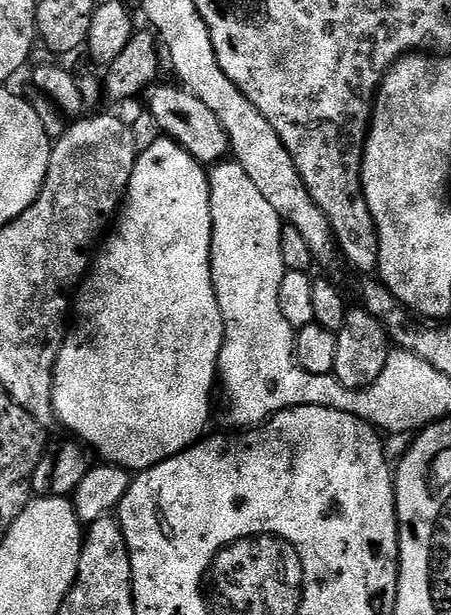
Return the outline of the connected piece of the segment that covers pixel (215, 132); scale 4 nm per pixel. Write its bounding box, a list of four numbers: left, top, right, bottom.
[147,84,231,167]

